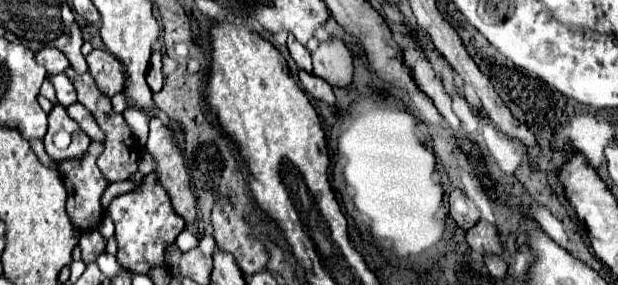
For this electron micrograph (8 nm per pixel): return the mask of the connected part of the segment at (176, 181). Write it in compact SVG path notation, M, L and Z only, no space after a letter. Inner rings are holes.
M158 116L150 120L150 136L146 148L158 162L156 174L166 186L174 210L188 224L192 224L196 216L196 196L190 186L190 174L184 164L182 150L174 138L174 130L168 128Z

